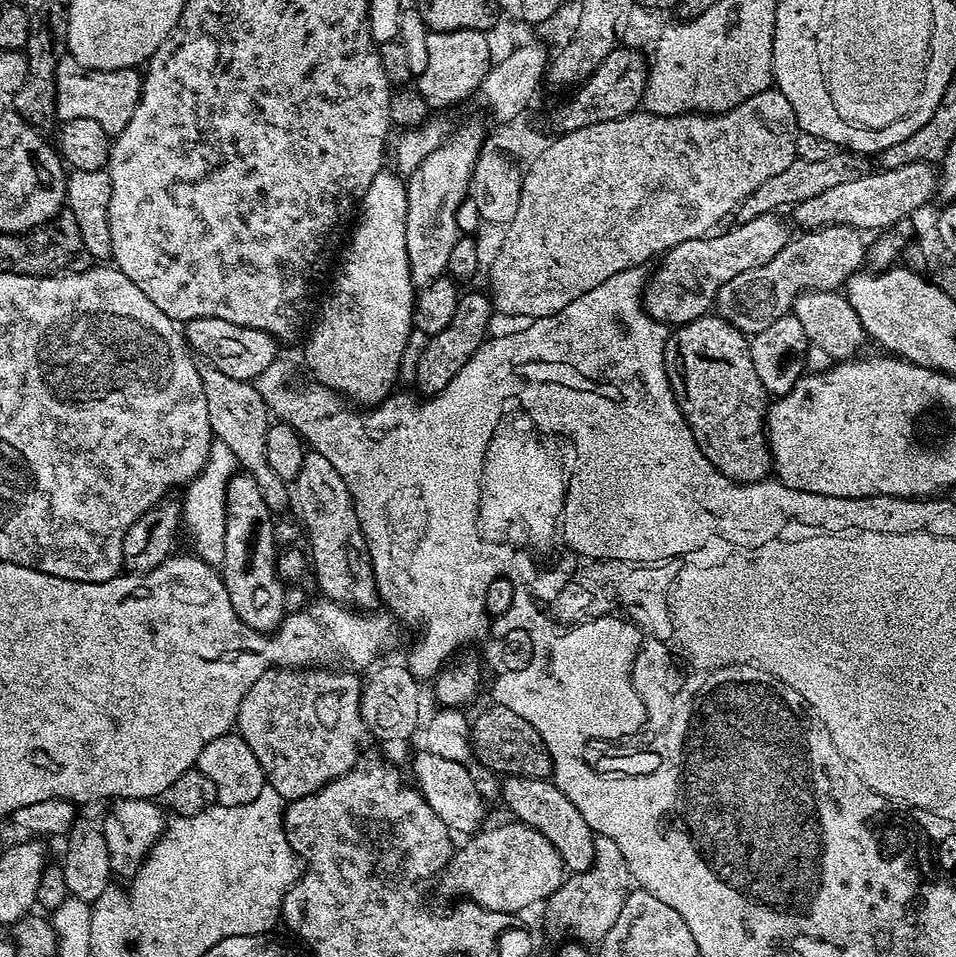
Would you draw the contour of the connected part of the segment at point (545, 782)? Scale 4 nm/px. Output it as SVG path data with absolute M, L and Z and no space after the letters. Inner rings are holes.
M506 776L502 780L502 799L504 804L513 812L515 819L521 824L529 824L538 830L558 850L565 869L569 873L586 872L592 868L595 860L595 840L591 826L578 814L578 806L558 790L551 779L535 780L525 776Z

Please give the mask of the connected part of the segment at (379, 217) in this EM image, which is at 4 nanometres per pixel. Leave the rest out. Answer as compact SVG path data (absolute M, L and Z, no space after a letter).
M381 170L374 182L370 182L370 190L366 190L358 219L350 232L352 245L344 256L340 277L333 282L328 301L319 305L318 319L303 345L308 366L316 375L313 376L315 383L332 389L349 401L357 400L352 402L360 406L375 406L393 395L397 387L396 375L400 372L400 363L404 360L408 339L412 336L412 330L414 332L414 313L418 301L407 254L408 185L395 171L388 171Z

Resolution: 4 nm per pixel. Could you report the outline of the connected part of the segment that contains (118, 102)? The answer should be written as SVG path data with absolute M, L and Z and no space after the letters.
M65 54L60 57L56 73L54 116L60 122L74 118L94 118L101 123L109 137L114 138L119 132L126 130L126 124L130 122L130 118L134 118L134 110L143 89L144 76L136 68L94 70L79 64L71 54Z

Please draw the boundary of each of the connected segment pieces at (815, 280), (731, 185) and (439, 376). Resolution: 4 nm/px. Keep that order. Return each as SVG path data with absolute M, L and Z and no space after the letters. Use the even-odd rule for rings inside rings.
M831 224L828 228L813 228L799 233L801 236L789 239L788 244L766 262L766 266L758 266L754 270L746 270L746 274L738 274L722 286L718 292L715 307L719 315L731 321L736 328L745 334L755 334L766 330L774 322L793 311L801 292L814 292L818 288L839 289L847 285L855 272L861 271L866 264L866 240L863 240L861 229L851 228L849 224Z
M775 87L766 89L743 100L738 106L734 106L729 112L717 112L705 114L702 112L684 112L681 116L658 116L647 110L632 110L627 114L617 115L615 120L603 120L590 126L582 126L573 132L557 135L551 141L549 148L543 151L543 155L533 164L527 165L523 173L524 182L521 188L521 205L518 212L506 225L508 233L502 244L502 252L490 266L492 272L491 299L495 307L512 316L555 316L563 312L574 298L594 290L594 286L602 286L614 274L624 272L628 268L647 265L647 260L663 257L669 248L678 246L682 242L701 239L713 231L728 215L735 213L766 178L774 178L774 174L782 174L790 162L798 159L796 155L796 134L798 125L794 106Z
M465 291L460 297L454 318L450 318L450 326L446 326L446 330L438 334L427 337L428 345L421 350L420 361L416 364L416 380L420 383L421 390L428 392L424 394L446 390L446 386L454 382L458 370L462 370L462 366L466 366L466 362L470 362L470 358L474 358L474 354L484 345L484 341L489 339L488 327L492 324L494 304L485 293L484 296L480 292Z

